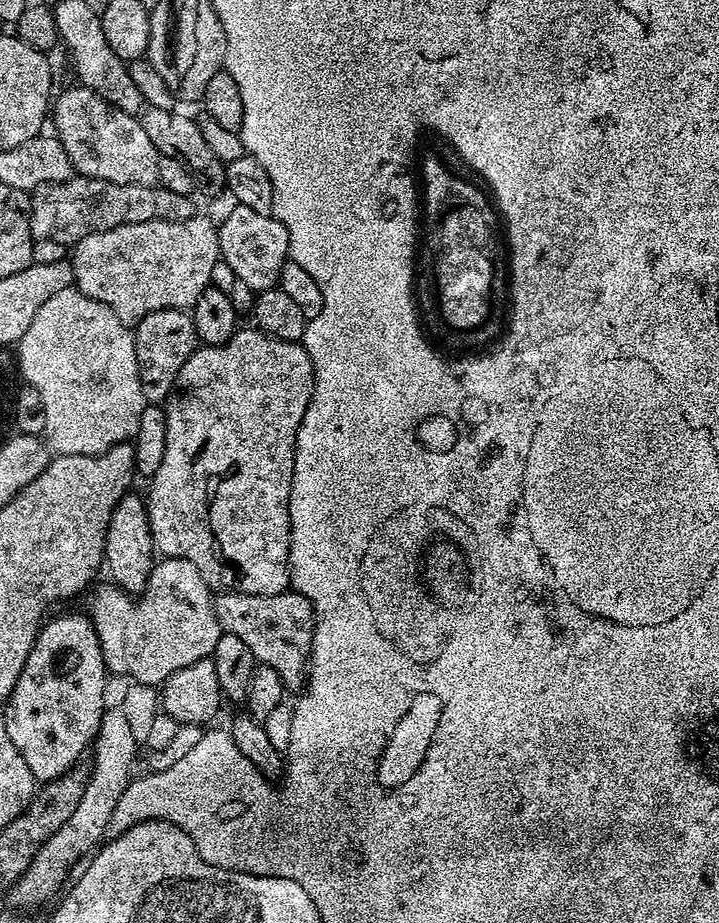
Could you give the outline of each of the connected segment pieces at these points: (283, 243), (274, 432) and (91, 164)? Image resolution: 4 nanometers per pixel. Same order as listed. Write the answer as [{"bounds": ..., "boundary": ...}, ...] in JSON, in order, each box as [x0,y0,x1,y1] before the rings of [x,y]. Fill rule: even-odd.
[{"bounds":[216,203,290,292],"boundary":[[[233,203],[231,207],[216,229],[223,267],[225,264],[235,279],[246,282],[252,292],[264,292],[267,288],[277,287],[282,266],[290,260],[286,228],[275,216],[258,214],[250,210],[250,206]]]},{"bounds":[146,326,314,594],"boundary":[[[255,326],[241,327],[224,344],[210,344],[197,347],[192,357],[182,366],[182,374],[176,383],[174,395],[166,404],[166,455],[162,458],[162,466],[158,466],[158,474],[150,478],[152,484],[146,493],[149,530],[152,532],[152,543],[161,557],[177,556],[183,560],[194,562],[204,575],[204,581],[216,590],[231,590],[246,594],[278,594],[289,591],[290,569],[290,494],[294,478],[294,454],[296,453],[296,435],[298,426],[306,414],[306,406],[310,406],[310,398],[314,394],[314,366],[310,362],[310,354],[306,354],[303,343],[286,342],[268,336]]]},{"bounds":[50,86,161,186],"boundary":[[[83,86],[75,87],[66,89],[61,96],[59,93],[50,108],[51,123],[56,123],[54,134],[62,142],[73,169],[81,176],[99,178],[106,182],[138,186],[155,185],[158,181],[158,162],[161,156],[154,148],[154,142],[150,142],[146,130],[142,130],[139,119],[133,113],[118,110],[110,102],[94,94],[94,90]]]}]

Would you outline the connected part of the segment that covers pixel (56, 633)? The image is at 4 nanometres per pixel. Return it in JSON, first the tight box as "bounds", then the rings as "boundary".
{"bounds":[6,614,106,782],"boundary":[[[81,614],[56,616],[50,620],[37,631],[36,641],[32,643],[32,649],[26,658],[26,666],[22,666],[22,674],[6,701],[6,728],[38,782],[57,780],[81,763],[80,755],[87,748],[88,752],[93,747],[106,709],[104,655],[91,619]]]}

